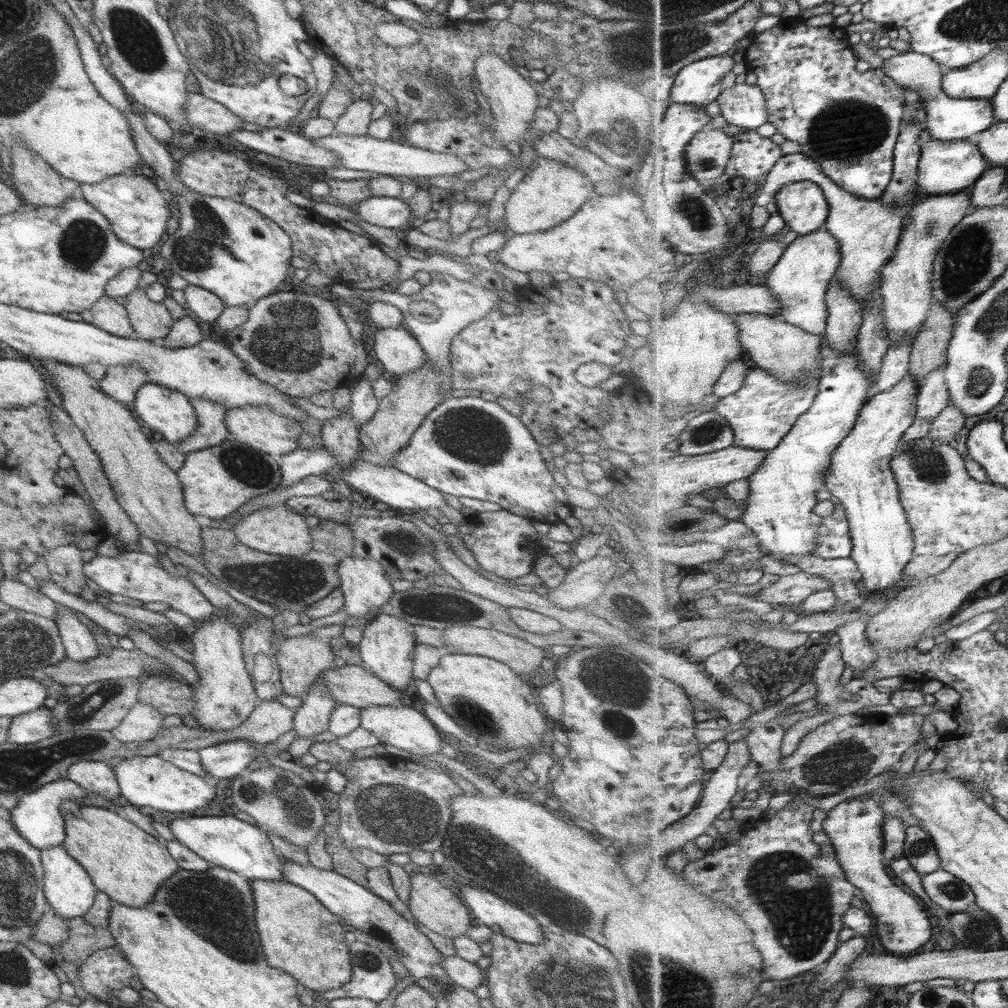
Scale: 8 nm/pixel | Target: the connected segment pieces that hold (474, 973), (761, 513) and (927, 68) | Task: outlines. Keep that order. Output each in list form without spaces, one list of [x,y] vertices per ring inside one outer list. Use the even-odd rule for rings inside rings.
[[[457,955],[444,956],[440,965],[450,982],[465,990],[474,991],[481,984],[485,984],[484,970]]]
[[[827,339],[822,340],[820,391],[813,406],[795,423],[792,431],[763,461],[759,470],[750,476],[748,507],[739,521],[748,524],[771,558],[781,564],[793,564],[789,558],[814,554],[822,516],[814,513],[819,488],[826,484],[826,472],[832,454],[853,430],[861,409],[870,398],[874,382],[859,364],[858,345],[844,353],[834,349]]]
[[[907,50],[885,59],[881,67],[903,89],[919,92],[919,98],[925,102],[927,110],[926,129],[931,132],[933,140],[976,140],[977,136],[995,124],[992,102],[973,98],[950,98],[941,88],[940,65],[930,56]]]

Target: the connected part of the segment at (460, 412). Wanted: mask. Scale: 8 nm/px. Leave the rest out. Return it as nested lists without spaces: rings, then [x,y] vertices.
[[[472,396],[441,400],[425,415],[413,431],[407,446],[394,456],[393,462],[393,468],[419,479],[429,488],[438,490],[442,494],[492,502],[507,512],[529,519],[530,522],[557,525],[570,516],[564,489],[553,481],[552,468],[543,461],[537,441],[518,417],[511,416],[495,401],[485,401]]]

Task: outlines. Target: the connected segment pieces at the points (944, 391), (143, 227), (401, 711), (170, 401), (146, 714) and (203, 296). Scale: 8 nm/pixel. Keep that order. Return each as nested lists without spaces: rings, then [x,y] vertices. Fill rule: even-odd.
[[[946,368],[933,370],[933,373],[927,376],[925,384],[920,388],[917,419],[929,419],[933,422],[938,414],[952,403],[945,370]]]
[[[109,176],[95,184],[80,184],[79,192],[97,212],[100,212],[115,234],[117,240],[143,250],[156,244],[165,231],[165,223],[170,218],[168,196],[161,193],[148,179],[134,176]]]
[[[377,706],[359,710],[359,727],[368,730],[381,743],[390,744],[417,756],[433,756],[441,750],[440,726],[430,722],[421,712],[407,706]]]
[[[152,383],[143,384],[136,390],[131,403],[132,413],[141,420],[143,427],[169,444],[186,439],[196,429],[195,413],[189,399],[176,390]]]
[[[133,704],[111,734],[124,743],[143,743],[160,729],[163,717],[155,708],[145,704]]]
[[[187,285],[183,290],[187,308],[185,311],[196,320],[215,321],[224,309],[224,304],[218,296],[193,285]]]

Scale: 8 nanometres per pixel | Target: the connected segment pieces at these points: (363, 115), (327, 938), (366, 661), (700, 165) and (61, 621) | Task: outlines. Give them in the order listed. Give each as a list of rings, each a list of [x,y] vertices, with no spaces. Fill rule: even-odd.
[[[362,98],[350,102],[337,121],[333,123],[333,134],[355,137],[366,135],[368,125],[372,122],[371,112],[371,104]]]
[[[249,880],[254,898],[254,923],[265,962],[292,976],[303,988],[322,993],[341,988],[351,976],[345,945],[345,924],[305,889],[285,880]]]
[[[379,614],[377,618],[364,624],[361,640],[357,644],[360,667],[388,684],[393,690],[403,690],[411,684],[412,653],[416,643],[413,626],[395,617]]]
[[[711,124],[703,128],[693,140],[689,141],[686,150],[687,169],[692,178],[696,178],[702,183],[724,178],[725,168],[732,164],[733,144],[733,138],[728,133],[713,128]]]
[[[55,604],[55,615],[52,621],[62,643],[63,656],[73,662],[95,658],[98,646],[91,632],[77,620],[71,610]]]

